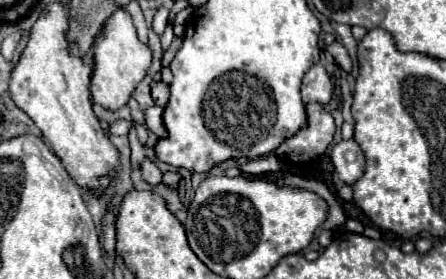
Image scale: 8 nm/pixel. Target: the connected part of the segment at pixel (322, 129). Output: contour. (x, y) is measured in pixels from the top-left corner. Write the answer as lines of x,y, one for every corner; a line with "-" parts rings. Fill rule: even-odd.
306,103
306,117
306,127
296,131
274,151
278,157
294,164
307,164
322,156
332,143
336,131
332,113
320,103

